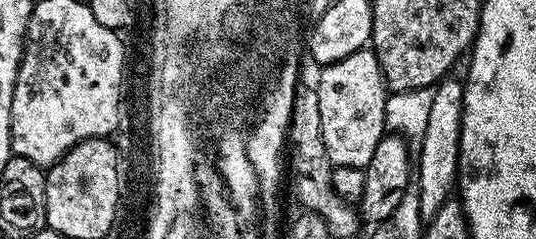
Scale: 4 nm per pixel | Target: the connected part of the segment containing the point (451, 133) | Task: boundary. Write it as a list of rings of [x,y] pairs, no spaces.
[[[443,78],[434,88],[432,107],[428,113],[428,126],[422,139],[417,141],[416,152],[416,188],[418,184],[418,214],[423,221],[428,221],[440,210],[440,206],[451,199],[456,188],[458,176],[458,142],[462,129],[462,89],[463,81]]]

